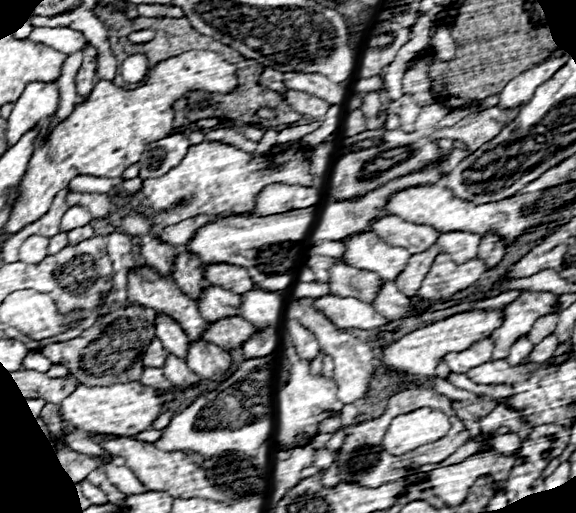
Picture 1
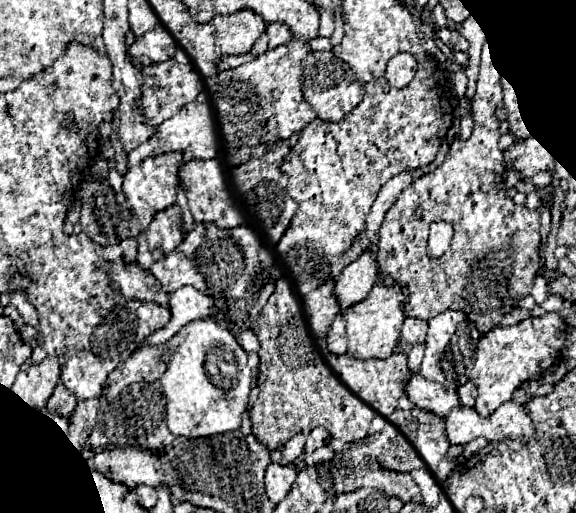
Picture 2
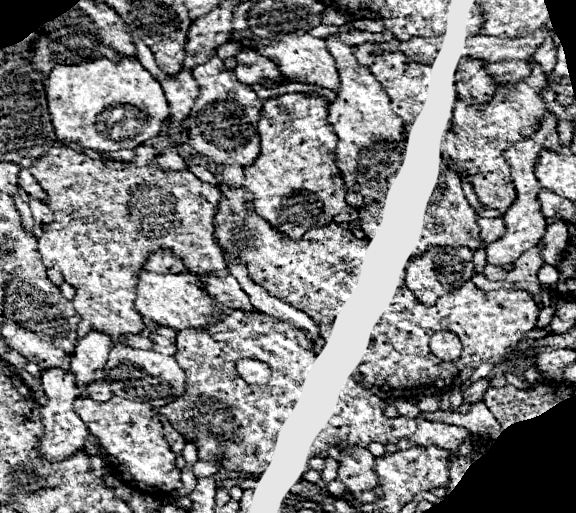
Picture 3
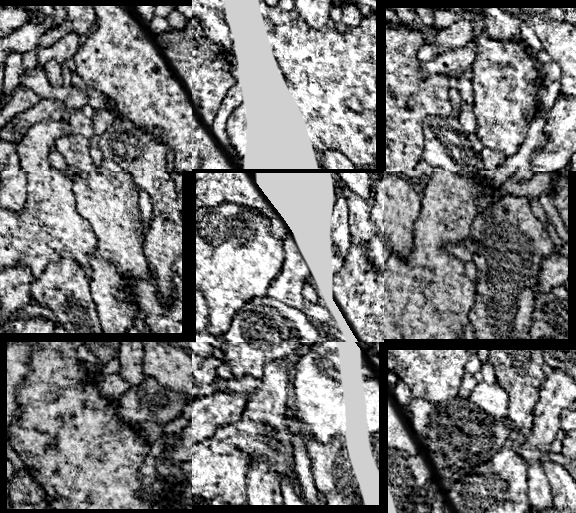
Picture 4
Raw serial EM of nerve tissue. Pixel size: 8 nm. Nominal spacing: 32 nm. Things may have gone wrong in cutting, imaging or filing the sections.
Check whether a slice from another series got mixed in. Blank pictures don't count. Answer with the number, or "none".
1

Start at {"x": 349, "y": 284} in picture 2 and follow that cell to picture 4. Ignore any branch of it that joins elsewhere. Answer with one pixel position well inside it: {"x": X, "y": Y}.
{"x": 355, "y": 177}

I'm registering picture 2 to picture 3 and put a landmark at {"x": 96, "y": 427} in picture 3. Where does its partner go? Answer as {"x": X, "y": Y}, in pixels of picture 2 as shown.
{"x": 504, "y": 392}

